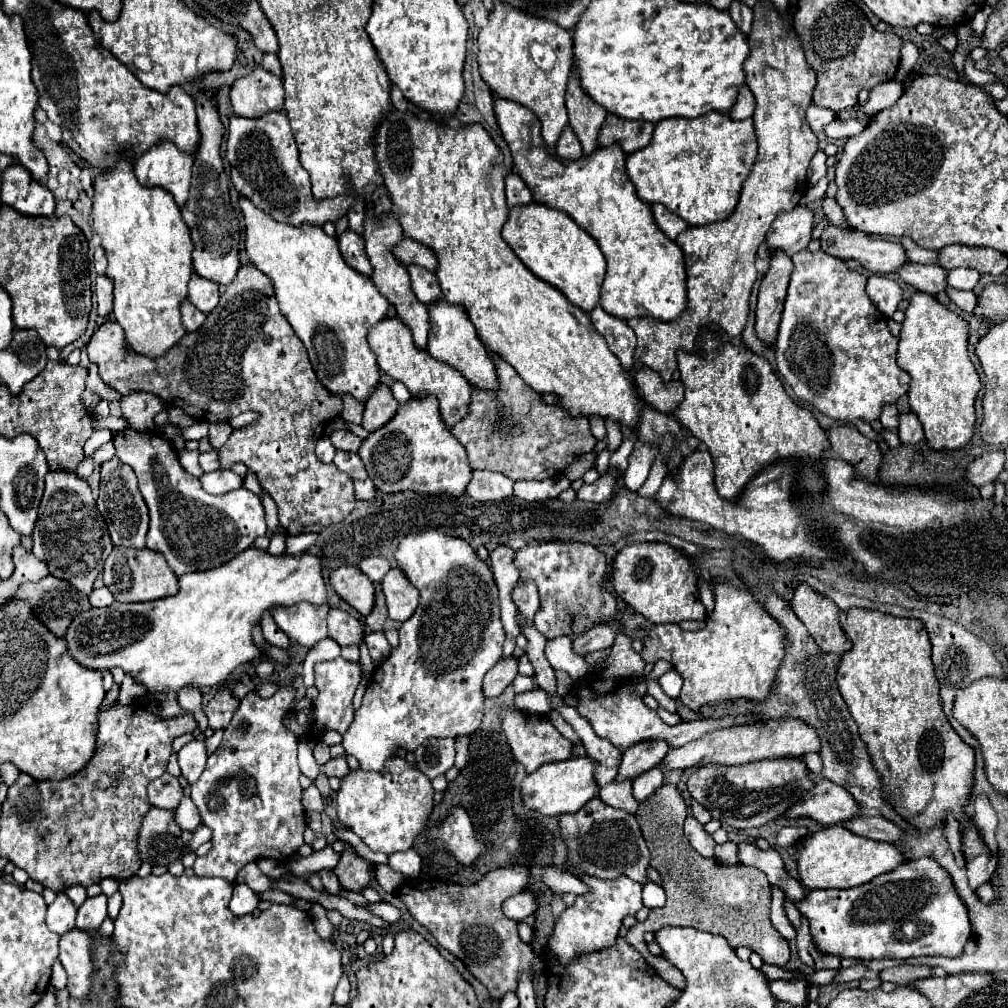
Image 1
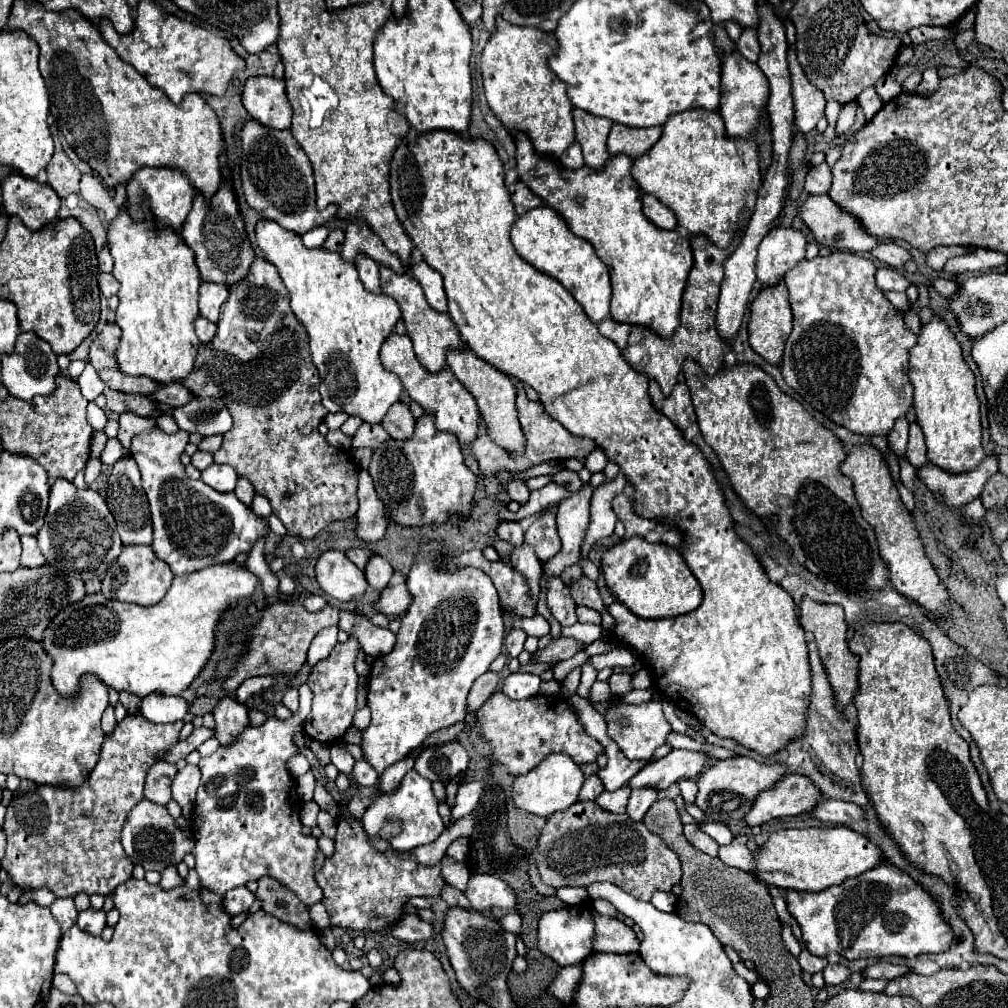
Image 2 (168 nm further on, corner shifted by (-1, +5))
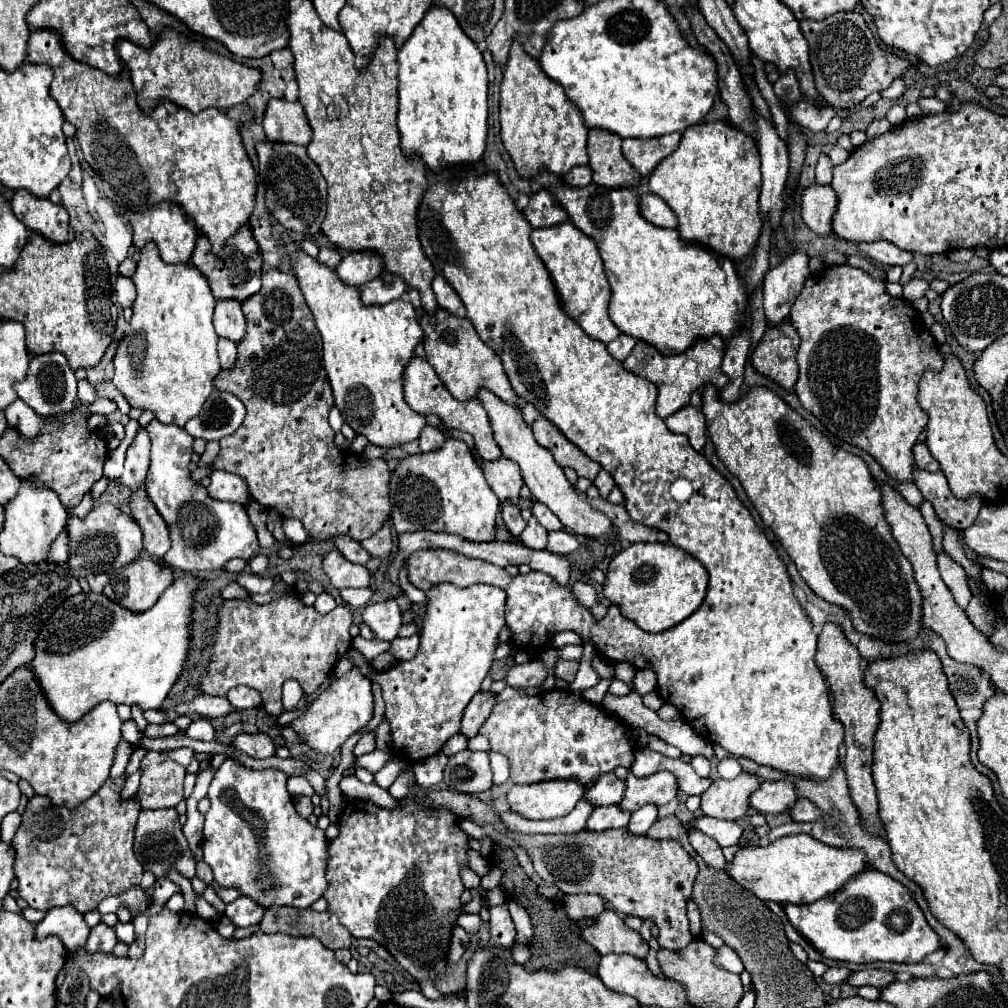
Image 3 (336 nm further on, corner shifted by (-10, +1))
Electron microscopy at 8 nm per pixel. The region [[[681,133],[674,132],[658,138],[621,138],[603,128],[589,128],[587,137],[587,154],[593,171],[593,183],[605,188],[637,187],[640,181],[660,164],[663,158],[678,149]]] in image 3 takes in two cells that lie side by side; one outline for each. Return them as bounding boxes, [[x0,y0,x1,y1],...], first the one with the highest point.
[[587,128,643,188],[622,132,681,179]]

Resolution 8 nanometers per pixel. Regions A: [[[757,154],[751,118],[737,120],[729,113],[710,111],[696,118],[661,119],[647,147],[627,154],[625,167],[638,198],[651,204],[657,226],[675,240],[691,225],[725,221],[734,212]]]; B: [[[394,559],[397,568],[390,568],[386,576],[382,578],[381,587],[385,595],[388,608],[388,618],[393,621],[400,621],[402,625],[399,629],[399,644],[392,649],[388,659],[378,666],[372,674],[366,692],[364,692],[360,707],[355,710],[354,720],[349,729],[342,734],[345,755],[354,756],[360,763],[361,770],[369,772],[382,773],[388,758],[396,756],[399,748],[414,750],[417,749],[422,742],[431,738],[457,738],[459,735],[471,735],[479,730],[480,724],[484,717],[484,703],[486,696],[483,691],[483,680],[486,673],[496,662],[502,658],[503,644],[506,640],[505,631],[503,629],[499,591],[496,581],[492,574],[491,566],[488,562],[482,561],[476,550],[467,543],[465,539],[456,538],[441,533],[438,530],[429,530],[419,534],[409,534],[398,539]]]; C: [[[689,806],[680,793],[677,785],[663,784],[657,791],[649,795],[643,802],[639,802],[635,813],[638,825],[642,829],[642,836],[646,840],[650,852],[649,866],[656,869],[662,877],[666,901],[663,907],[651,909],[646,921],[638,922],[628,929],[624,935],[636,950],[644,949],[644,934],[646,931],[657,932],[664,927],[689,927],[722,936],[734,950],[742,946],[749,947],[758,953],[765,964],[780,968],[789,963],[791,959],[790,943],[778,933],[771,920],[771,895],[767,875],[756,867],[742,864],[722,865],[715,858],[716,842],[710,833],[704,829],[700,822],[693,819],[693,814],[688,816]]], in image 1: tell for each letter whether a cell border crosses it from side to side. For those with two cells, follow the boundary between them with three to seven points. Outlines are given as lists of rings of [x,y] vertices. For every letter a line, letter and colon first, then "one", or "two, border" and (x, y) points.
A: two, border (651, 204), (659, 202), (665, 205), (678, 214), (688, 226)
B: two, border (397, 568), (401, 570), (419, 594), (417, 606), (411, 615), (402, 622)
C: two, border (687, 815), (682, 823), (682, 829), (689, 844), (703, 856), (714, 858)

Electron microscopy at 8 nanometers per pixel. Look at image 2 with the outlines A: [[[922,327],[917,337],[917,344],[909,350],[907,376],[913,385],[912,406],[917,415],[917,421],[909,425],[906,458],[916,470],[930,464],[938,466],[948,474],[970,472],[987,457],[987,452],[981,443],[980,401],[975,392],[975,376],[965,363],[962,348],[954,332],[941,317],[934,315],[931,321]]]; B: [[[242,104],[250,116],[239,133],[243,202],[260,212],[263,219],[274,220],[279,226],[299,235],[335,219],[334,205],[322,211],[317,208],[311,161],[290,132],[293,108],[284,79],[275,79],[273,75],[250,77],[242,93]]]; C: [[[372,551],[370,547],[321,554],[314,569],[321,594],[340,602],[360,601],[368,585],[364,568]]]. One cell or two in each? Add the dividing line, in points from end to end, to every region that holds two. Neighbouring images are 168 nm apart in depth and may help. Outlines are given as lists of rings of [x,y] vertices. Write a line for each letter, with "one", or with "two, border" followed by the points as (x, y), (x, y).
A: two, border (915, 423), (922, 432), (926, 458), (929, 463)
B: two, border (250, 119), (254, 119), (274, 129), (289, 130)
C: two, border (345, 551), (344, 553), (363, 570)

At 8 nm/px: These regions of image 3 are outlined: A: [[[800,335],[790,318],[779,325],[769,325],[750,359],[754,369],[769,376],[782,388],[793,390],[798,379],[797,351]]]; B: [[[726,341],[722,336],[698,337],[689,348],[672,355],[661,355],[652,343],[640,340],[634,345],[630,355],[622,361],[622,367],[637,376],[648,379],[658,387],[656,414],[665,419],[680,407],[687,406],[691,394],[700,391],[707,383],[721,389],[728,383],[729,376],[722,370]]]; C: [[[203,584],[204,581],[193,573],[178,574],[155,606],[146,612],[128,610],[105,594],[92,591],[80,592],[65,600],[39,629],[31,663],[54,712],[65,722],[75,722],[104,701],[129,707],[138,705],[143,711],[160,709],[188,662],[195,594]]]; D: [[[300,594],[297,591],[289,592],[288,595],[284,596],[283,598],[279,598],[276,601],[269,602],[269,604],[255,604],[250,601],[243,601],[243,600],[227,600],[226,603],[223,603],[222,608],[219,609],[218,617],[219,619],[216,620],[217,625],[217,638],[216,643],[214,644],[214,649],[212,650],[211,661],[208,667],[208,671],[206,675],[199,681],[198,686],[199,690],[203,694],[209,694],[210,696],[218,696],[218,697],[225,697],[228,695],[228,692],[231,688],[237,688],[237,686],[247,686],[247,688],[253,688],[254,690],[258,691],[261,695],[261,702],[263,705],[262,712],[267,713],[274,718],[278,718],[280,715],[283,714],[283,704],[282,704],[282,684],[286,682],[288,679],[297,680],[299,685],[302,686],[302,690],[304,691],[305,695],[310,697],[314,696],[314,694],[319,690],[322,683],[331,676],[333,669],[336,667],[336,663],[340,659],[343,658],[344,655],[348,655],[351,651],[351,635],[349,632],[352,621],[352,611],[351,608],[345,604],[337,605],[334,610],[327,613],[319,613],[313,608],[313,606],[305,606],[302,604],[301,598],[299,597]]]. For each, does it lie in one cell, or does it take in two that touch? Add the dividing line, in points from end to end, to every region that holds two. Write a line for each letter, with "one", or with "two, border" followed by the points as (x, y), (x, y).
A: one
B: one
C: one
D: one

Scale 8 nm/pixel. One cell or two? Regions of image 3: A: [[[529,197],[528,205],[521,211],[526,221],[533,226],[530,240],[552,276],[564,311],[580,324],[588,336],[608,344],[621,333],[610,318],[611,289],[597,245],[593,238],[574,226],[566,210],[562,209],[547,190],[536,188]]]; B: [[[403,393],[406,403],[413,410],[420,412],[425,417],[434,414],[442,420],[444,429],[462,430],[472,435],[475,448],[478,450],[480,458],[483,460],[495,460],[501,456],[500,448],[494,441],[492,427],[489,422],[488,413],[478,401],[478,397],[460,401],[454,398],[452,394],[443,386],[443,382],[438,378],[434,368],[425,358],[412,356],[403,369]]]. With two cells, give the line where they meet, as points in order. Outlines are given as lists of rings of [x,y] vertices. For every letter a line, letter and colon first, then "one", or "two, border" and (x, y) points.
A: two, border (568, 219), (553, 225), (533, 229)
B: one

